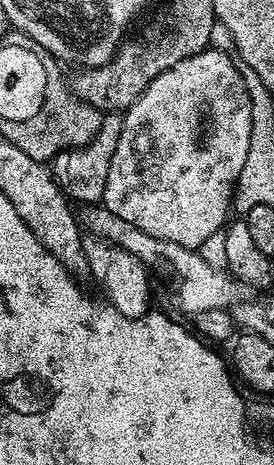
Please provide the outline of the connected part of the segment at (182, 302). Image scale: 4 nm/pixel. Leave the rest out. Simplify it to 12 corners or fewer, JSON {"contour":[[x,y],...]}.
{"contour":[[103,206],[91,235],[161,272],[182,311],[229,309],[236,281],[197,249],[154,238]]}

